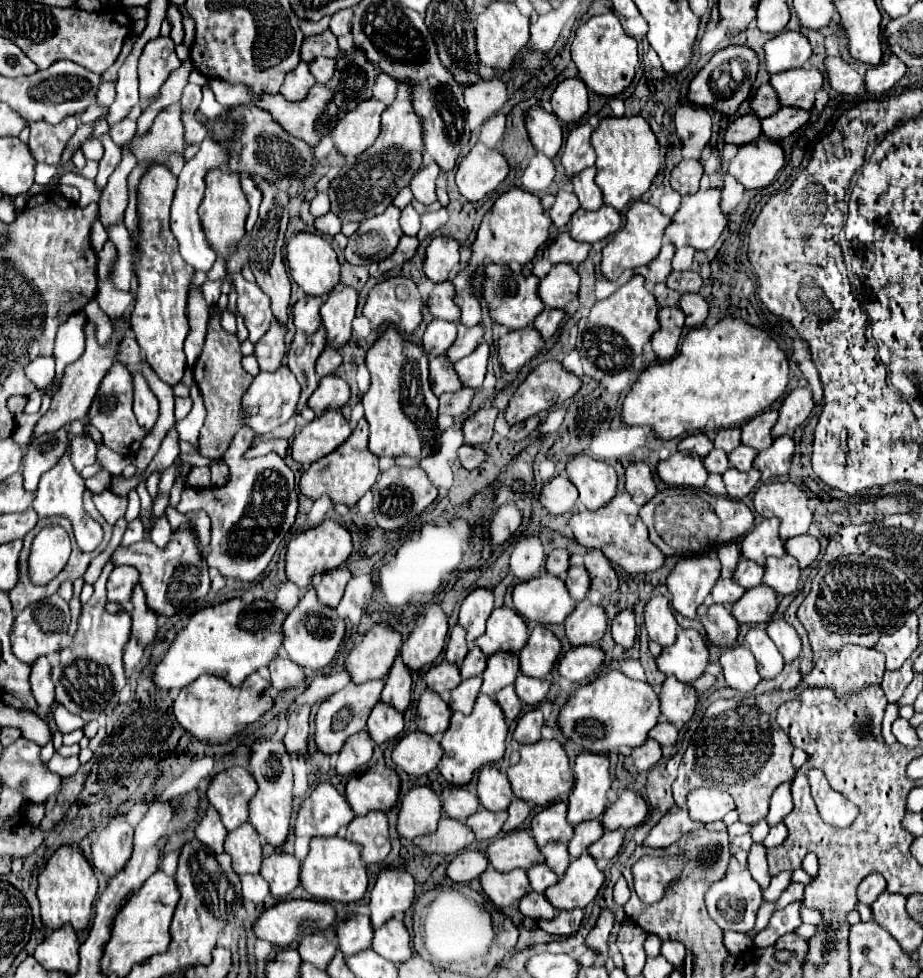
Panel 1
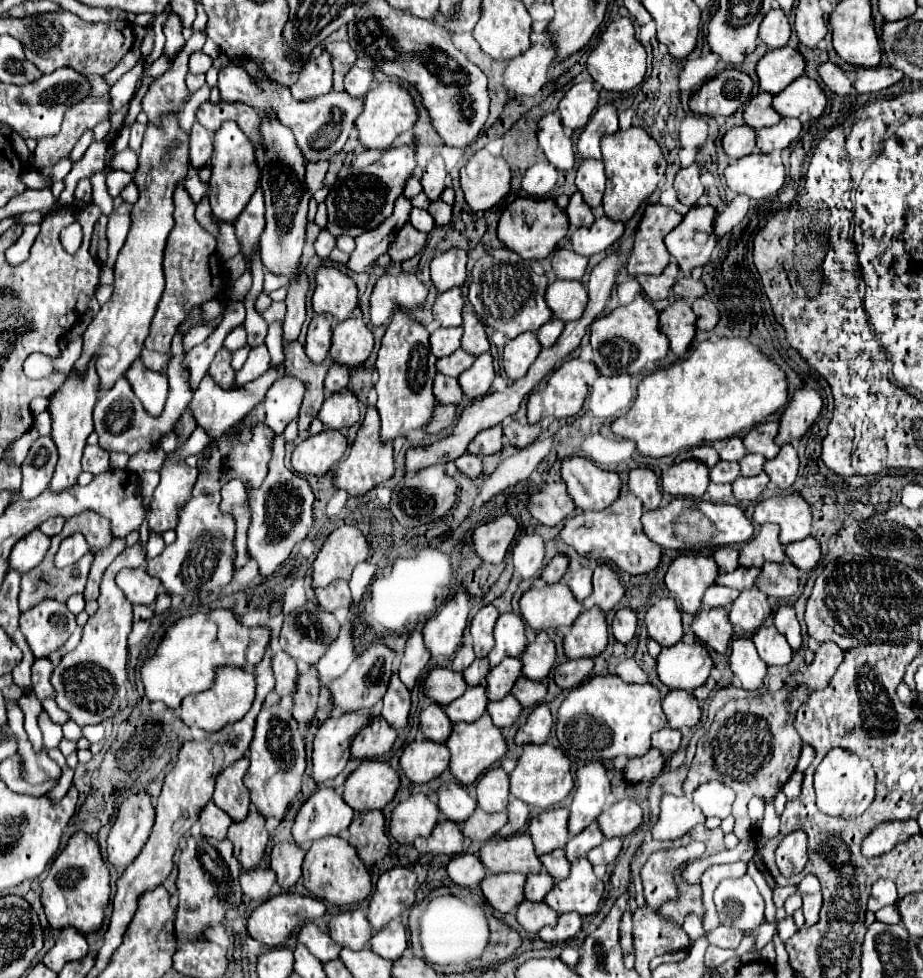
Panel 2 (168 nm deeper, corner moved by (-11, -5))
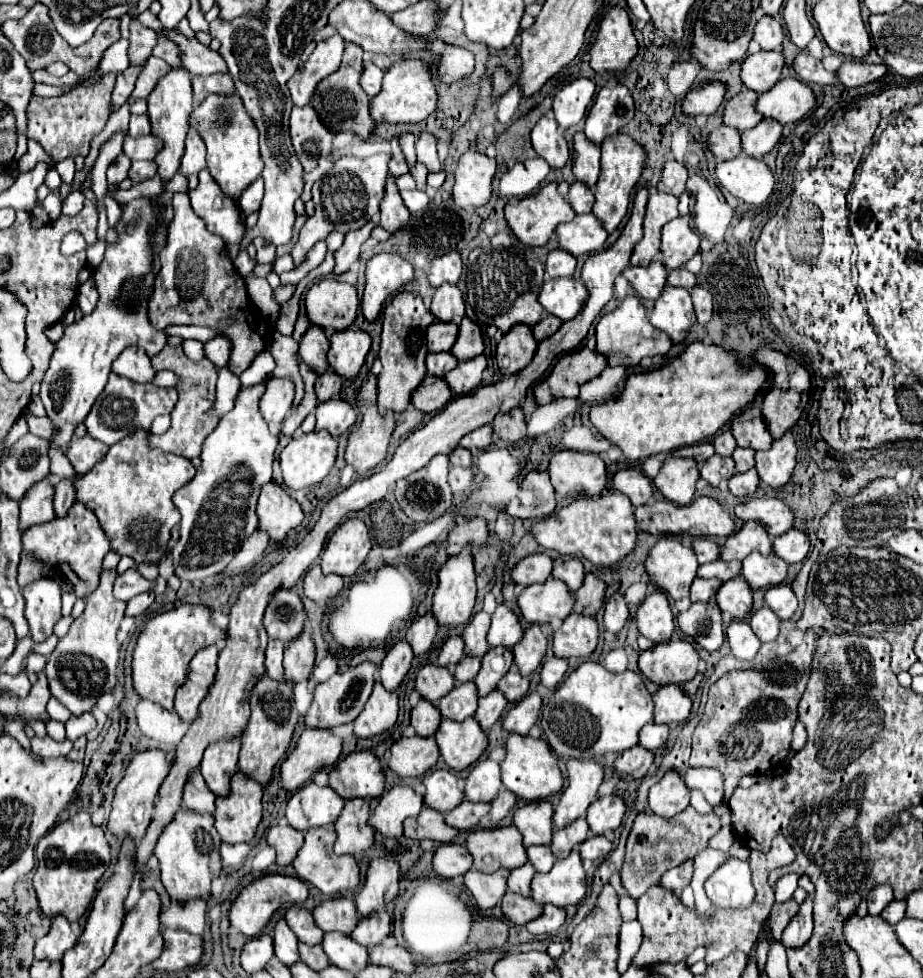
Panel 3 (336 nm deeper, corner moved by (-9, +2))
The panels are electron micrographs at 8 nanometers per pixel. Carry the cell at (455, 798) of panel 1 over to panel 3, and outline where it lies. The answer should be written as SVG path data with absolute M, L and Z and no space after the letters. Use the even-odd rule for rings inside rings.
M432 770L424 776L424 804L440 810L440 812L450 812L448 808L456 808L464 800L464 792L458 788L458 778L450 770Z

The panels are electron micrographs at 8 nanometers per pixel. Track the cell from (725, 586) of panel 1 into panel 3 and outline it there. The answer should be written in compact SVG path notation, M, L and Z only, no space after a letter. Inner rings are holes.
M696 578L696 582L692 584L690 588L690 600L692 602L706 602L710 598L716 596L716 592L720 590L724 582L718 582L718 580L704 580L704 578Z

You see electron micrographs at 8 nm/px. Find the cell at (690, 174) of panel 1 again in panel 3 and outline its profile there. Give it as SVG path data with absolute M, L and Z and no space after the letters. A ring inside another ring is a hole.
M674 160L666 162L662 170L662 178L658 182L658 190L680 198L686 192L686 180L688 180L688 170L684 164L674 162Z

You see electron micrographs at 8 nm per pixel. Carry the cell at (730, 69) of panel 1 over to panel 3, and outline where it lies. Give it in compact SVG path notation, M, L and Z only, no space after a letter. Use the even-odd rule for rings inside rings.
M706 82L700 88L692 88L686 94L682 102L682 112L686 116L698 116L698 114L710 116L722 106L724 94L726 94L724 82Z

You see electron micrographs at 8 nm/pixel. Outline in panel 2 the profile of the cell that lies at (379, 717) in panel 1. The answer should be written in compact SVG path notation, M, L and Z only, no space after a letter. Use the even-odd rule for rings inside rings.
M394 673L390 677L388 691L382 699L382 715L394 729L400 731L408 721L408 711L410 711L410 691L406 689L406 685L402 685L398 673Z

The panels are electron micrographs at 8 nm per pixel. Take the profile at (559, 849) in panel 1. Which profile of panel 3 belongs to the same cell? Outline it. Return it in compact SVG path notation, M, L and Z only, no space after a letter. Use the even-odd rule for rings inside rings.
M532 846L532 848L528 848L528 860L536 868L536 872L550 872L554 862L556 862L550 846Z

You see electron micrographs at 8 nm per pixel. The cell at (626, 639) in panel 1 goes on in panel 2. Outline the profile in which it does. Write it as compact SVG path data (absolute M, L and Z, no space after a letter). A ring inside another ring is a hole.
M622 607L616 611L612 619L612 635L620 643L628 643L636 633L636 613L630 607Z

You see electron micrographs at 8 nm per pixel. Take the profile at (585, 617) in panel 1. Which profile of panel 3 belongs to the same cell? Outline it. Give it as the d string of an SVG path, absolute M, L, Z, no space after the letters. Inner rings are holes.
M572 612L554 634L552 650L558 658L588 658L598 646L598 622L594 616Z

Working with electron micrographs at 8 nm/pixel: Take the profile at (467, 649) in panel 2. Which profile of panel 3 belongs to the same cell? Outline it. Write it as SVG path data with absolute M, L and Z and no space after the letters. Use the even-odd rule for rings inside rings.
M452 636L444 642L444 646L440 648L440 656L438 656L438 664L454 670L456 664L464 658L464 640L460 636Z

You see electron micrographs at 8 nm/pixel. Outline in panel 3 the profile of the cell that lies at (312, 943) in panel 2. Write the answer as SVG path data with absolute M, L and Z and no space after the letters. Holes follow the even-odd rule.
M292 906L286 910L286 922L292 928L292 932L298 936L300 942L316 946L322 942L324 932L316 926L314 916L304 906Z

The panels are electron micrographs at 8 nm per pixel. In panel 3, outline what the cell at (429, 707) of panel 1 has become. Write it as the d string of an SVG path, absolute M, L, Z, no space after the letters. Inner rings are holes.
M424 698L410 712L410 724L412 724L412 728L416 730L416 734L420 734L424 738L434 736L436 730L440 728L440 722L442 722L440 710L432 702L428 702Z

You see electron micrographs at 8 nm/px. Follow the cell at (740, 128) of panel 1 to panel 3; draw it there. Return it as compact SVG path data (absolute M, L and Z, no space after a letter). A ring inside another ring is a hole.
M720 126L708 138L708 148L718 160L732 160L742 154L742 140L740 130L734 126Z

